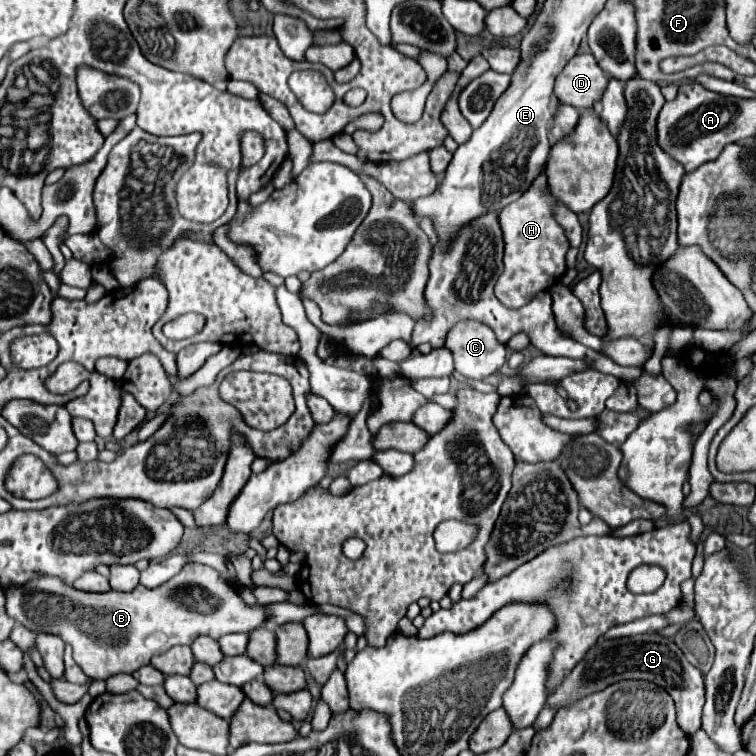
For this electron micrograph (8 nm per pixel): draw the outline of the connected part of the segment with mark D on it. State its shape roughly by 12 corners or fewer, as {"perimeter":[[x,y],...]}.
{"perimeter":[[576,54],[556,76],[554,96],[584,110],[608,76],[592,54]]}

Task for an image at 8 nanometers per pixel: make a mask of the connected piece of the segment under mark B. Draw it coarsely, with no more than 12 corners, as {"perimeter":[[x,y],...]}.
{"perimeter":[[214,568],[132,592],[42,576],[8,616],[94,680],[268,618]]}

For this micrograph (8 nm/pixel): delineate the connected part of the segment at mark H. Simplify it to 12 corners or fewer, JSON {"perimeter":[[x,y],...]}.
{"perimeter":[[544,172],[498,214],[494,294],[526,306],[566,272],[564,230]]}

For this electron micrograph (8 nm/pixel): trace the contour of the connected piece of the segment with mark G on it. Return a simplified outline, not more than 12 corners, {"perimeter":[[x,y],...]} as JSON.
{"perimeter":[[662,634],[602,638],[548,706],[568,706],[620,680],[648,680],[694,734],[702,672]]}

